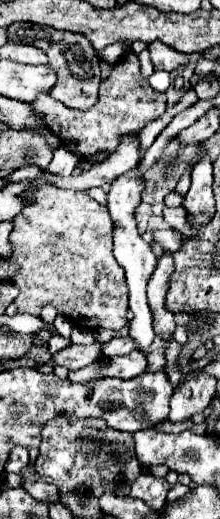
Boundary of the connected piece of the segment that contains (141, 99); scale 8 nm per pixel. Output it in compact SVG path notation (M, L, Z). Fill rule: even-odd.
M128 52L116 66L112 66L112 74L106 78L106 82L100 84L100 96L98 104L86 112L78 112L72 108L66 108L64 104L56 102L48 92L40 94L36 102L32 102L34 110L44 114L44 120L48 128L60 138L64 146L68 146L78 156L92 156L96 152L112 152L116 144L120 144L120 136L138 132L144 124L160 118L166 110L166 94L156 92L150 88L150 84L140 84L136 80L140 76L140 60L136 54Z

